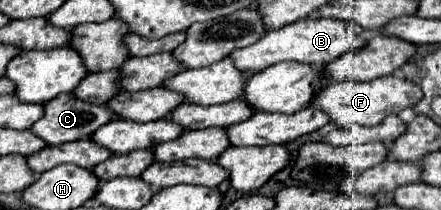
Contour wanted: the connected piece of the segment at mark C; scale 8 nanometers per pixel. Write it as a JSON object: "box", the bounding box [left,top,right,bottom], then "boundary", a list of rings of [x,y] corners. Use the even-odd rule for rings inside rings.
{"box":[32,94,116,146],"boundary":[[[74,94],[56,96],[54,100],[46,102],[44,106],[46,106],[46,114],[44,114],[42,120],[38,120],[38,122],[32,126],[32,132],[34,132],[36,136],[40,136],[44,142],[48,142],[50,146],[88,138],[88,136],[92,136],[100,126],[104,126],[104,124],[108,124],[110,120],[116,118],[114,112],[110,112],[110,108],[82,102],[82,100],[78,100]]]}

